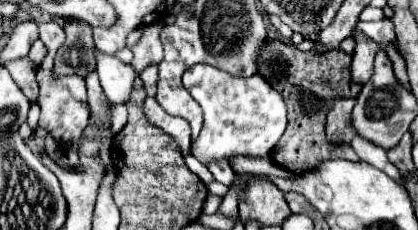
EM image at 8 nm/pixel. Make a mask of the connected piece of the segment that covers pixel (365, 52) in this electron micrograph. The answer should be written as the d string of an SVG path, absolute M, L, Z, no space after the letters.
M354 34L356 48L352 54L352 84L362 86L374 74L374 56L378 52L378 44L364 34Z

